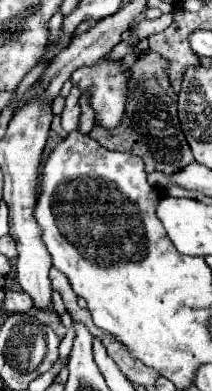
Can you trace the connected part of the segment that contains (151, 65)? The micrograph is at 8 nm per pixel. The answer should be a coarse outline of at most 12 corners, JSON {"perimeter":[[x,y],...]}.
{"perimeter":[[150,49],[130,67],[118,129],[94,129],[106,149],[138,155],[146,173],[194,161],[168,81]]}

